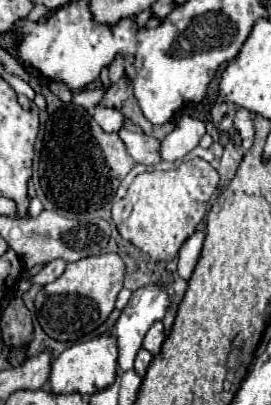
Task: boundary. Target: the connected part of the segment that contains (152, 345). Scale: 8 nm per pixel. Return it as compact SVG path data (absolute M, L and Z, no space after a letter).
M157 321L157 323L153 323L153 325L151 325L151 329L147 331L147 335L145 335L145 339L143 339L143 347L155 355L155 353L161 349L163 339L165 339L163 323L161 323L161 321Z

